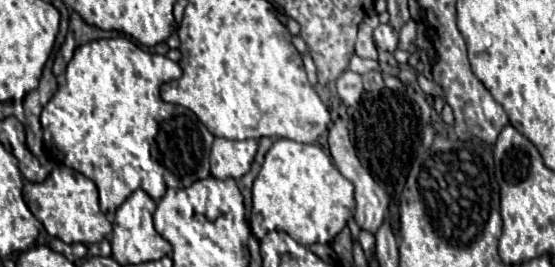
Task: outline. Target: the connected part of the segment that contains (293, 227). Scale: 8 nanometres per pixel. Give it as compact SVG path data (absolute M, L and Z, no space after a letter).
M288 139L274 141L252 185L250 229L256 239L272 229L282 229L302 245L328 243L342 231L354 211L354 185L340 175L326 151L318 145Z

